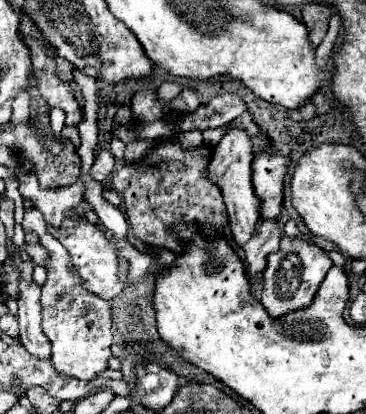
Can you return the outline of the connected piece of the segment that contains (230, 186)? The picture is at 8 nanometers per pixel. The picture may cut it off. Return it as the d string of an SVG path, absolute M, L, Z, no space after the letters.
M228 125L226 133L222 135L220 143L214 147L214 155L210 159L210 179L220 187L222 195L224 195L224 203L226 203L226 211L230 217L230 233L232 233L232 241L236 251L240 253L242 247L246 245L246 241L250 241L256 235L256 223L260 219L260 199L256 197L254 189L252 189L252 141L250 135L242 129L242 127L232 127Z

